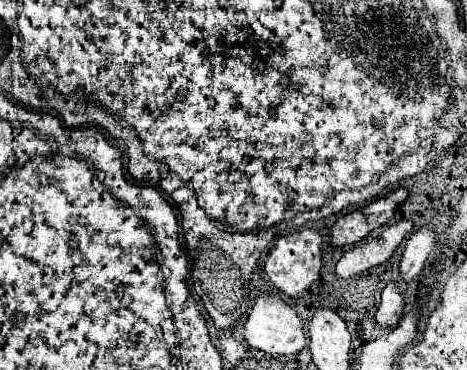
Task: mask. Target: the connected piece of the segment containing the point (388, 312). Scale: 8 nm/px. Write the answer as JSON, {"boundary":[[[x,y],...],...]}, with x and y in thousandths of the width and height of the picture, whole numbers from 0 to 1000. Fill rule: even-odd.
{"boundary":[[[831,762],[818,784],[818,816],[805,843],[805,870],[814,881],[839,886],[852,881],[857,859],[865,854],[865,800],[852,762]]]}

